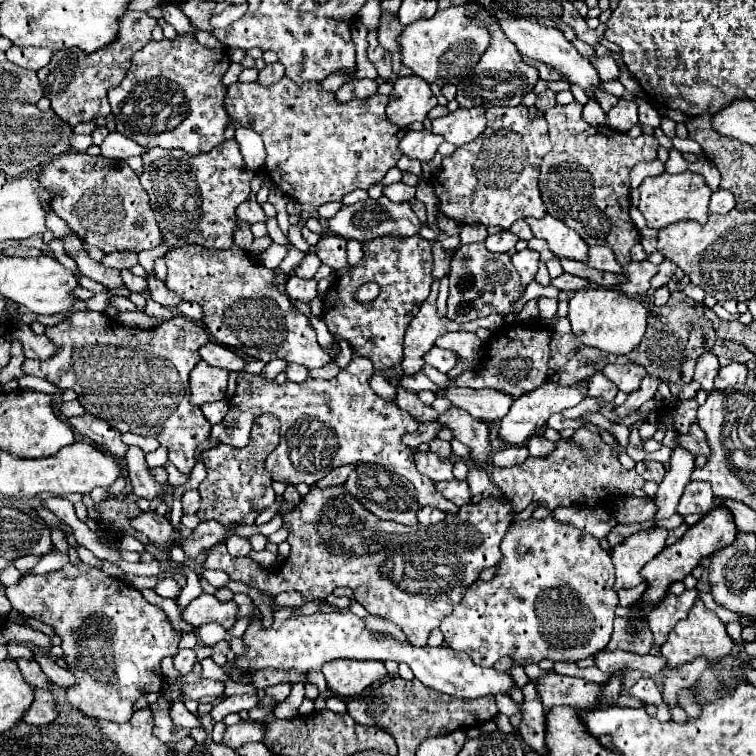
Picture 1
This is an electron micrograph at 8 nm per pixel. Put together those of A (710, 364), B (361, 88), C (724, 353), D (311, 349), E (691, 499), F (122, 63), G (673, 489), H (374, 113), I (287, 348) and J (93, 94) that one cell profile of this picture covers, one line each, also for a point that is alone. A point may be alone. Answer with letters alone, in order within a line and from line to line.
A
B
C
D I
E
F J
G
H

